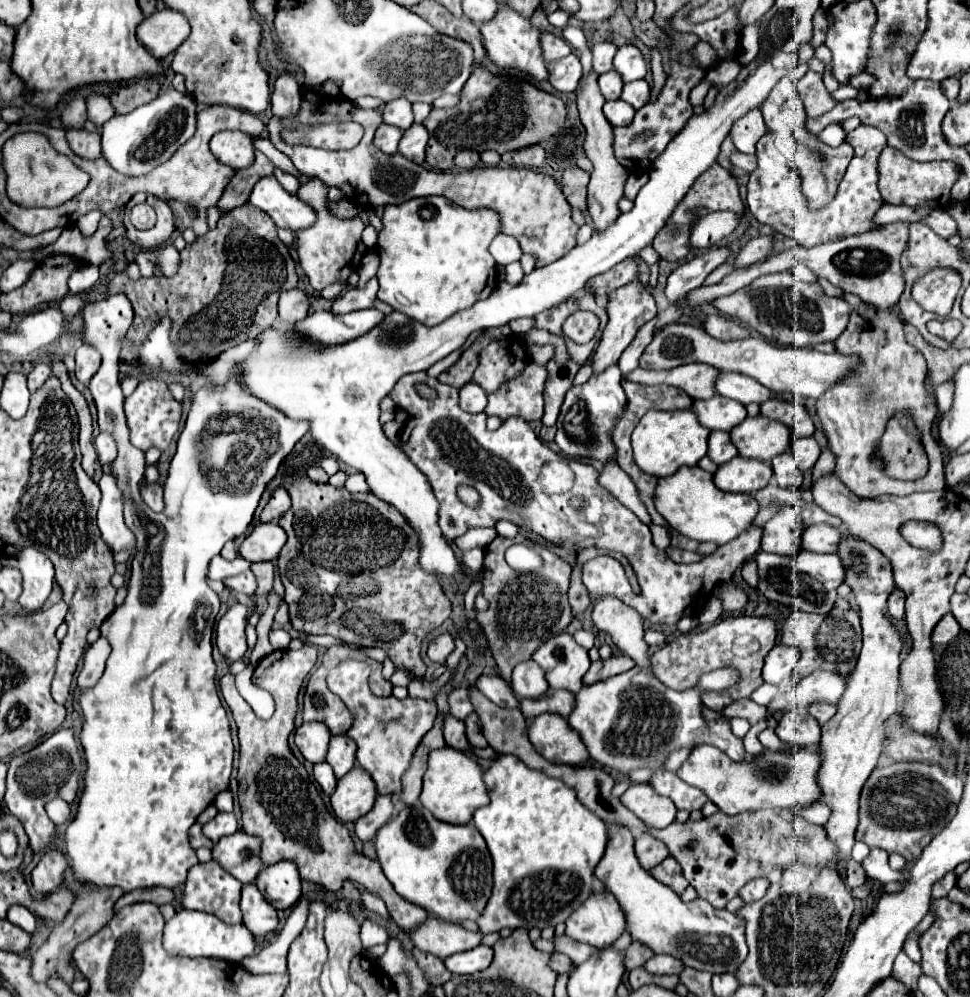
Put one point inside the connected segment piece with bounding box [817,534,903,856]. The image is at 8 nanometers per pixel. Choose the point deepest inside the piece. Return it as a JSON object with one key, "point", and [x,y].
{"point":[851,743]}

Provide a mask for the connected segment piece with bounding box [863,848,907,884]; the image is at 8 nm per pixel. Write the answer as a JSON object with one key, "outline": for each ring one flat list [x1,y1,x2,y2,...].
{"outline":[[873,848,871,854,863,860,863,868,869,878,875,878,883,884,888,882,905,883,907,879,901,871,891,870,887,864,887,852,883,848]]}

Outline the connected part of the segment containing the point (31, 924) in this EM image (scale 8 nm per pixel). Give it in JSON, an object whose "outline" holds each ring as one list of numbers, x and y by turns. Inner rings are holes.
{"outline":[[11,906,9,912,7,912,7,920,9,920,11,924,23,928,23,930,29,932,29,934,33,934,35,928,37,928,35,916,33,916,27,908,23,908,23,906]]}

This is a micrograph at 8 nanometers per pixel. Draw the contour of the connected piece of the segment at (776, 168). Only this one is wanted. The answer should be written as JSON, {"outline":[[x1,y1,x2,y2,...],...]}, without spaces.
{"outline":[[861,124,859,128,847,132,845,142,849,142,855,148,855,156,839,184,835,200,821,208,817,214,807,210,807,202,801,192,799,172,797,168,791,166,792,158,788,154,792,154,794,150,785,150,778,139,773,141,774,136,775,134,767,132,757,142,756,156,759,158,759,166,751,172,747,184,747,208,761,224,767,224,777,232,795,238,801,246,807,248,881,228,879,224,875,224,875,214,881,208,881,194,877,188,879,182,877,166,881,152,887,148,887,138,881,130]]}

